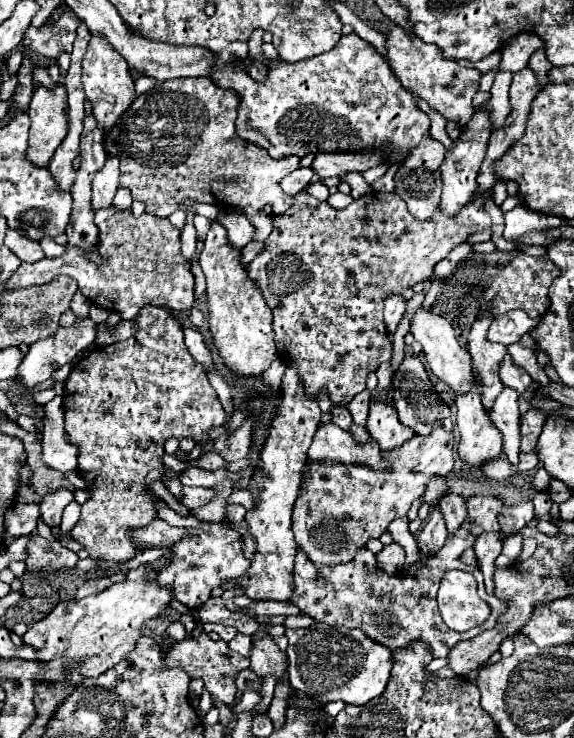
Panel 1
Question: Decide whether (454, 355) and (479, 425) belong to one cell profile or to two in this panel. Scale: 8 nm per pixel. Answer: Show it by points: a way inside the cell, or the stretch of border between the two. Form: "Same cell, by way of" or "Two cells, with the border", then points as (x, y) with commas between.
Two cells, with the border (455, 394), (466, 393), (467, 391), (470, 391), (470, 386), (474, 376)

